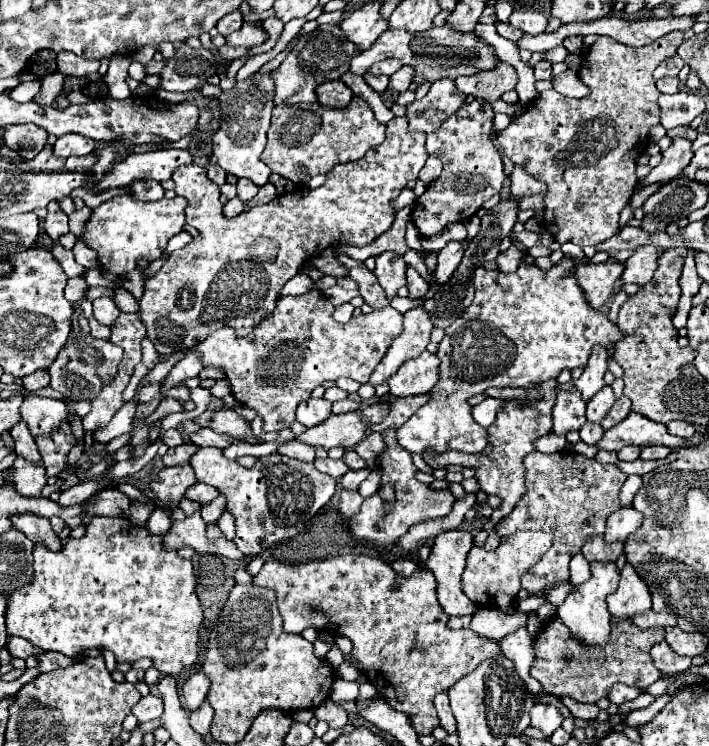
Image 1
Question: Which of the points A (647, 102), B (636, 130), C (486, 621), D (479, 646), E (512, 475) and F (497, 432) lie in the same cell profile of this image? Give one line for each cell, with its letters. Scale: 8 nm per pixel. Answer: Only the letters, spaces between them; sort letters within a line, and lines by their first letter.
A B
C
D
E F

